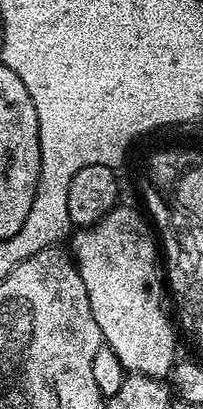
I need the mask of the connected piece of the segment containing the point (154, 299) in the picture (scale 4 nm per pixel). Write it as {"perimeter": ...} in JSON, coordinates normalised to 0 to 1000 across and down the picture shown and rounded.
{"perimeter":[[[576,501],[453,555],[379,562],[369,575],[350,587],[360,594],[345,614],[369,631],[374,655],[394,663],[404,697],[424,697],[424,726],[443,726],[443,756],[463,765],[463,785],[483,785],[498,831],[527,848],[562,853],[562,863],[581,863],[581,883],[601,883],[616,910],[803,929],[877,885],[877,809],[837,770],[828,782],[828,770],[808,763],[818,672],[798,660],[798,623],[754,560],[744,565],[709,548],[704,531],[660,509]]]}

